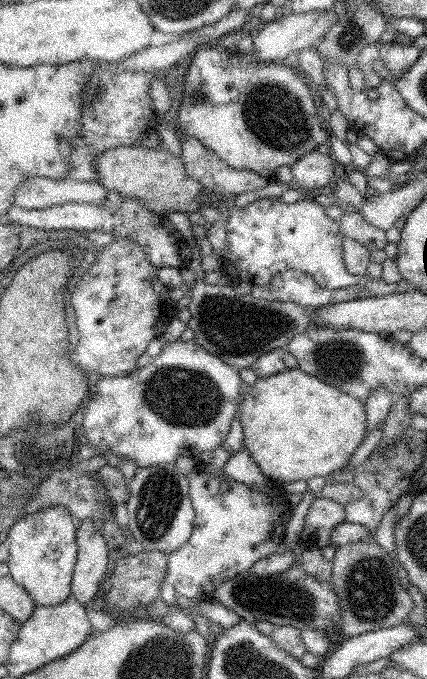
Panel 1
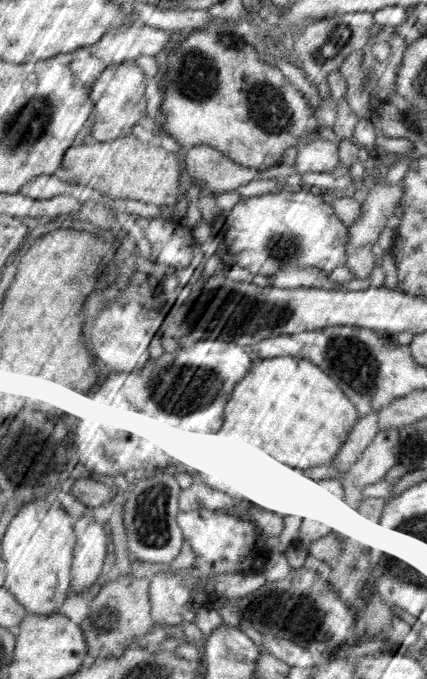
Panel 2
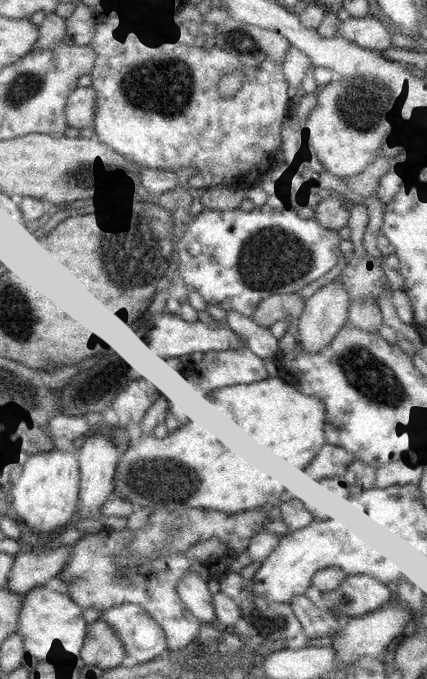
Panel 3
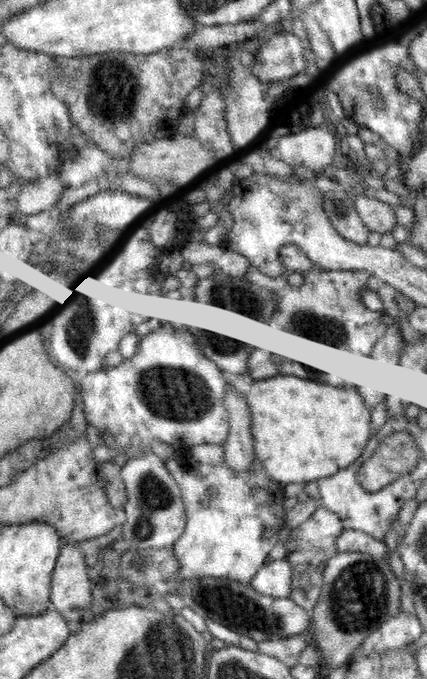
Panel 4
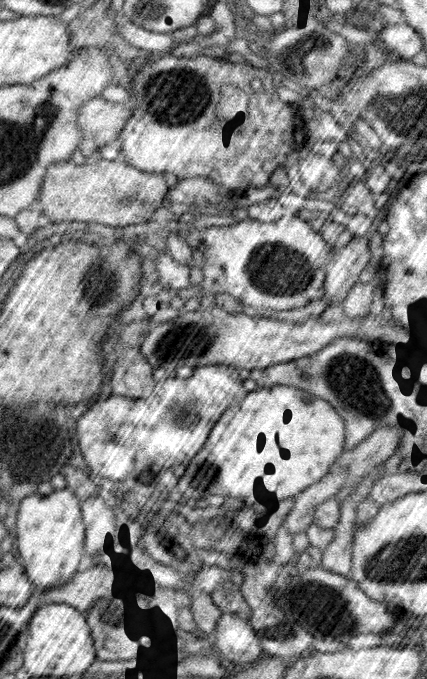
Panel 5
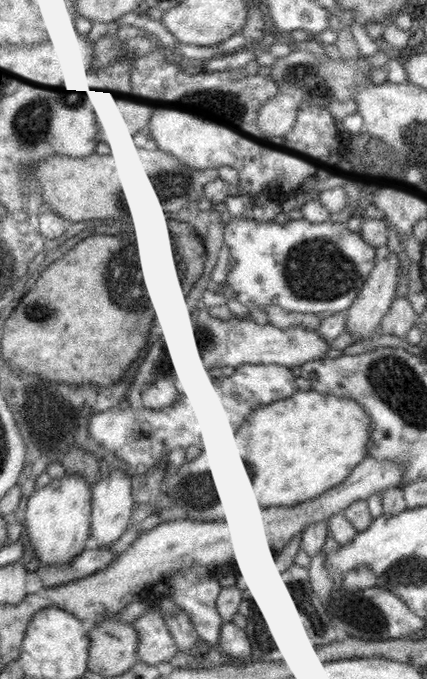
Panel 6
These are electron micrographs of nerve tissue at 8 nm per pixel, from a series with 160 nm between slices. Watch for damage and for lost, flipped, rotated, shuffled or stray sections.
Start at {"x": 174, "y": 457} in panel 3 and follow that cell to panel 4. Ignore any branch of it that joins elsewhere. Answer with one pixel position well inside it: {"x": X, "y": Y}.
{"x": 300, "y": 431}

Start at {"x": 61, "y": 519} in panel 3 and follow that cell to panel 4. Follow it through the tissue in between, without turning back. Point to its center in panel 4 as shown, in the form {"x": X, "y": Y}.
{"x": 22, "y": 556}

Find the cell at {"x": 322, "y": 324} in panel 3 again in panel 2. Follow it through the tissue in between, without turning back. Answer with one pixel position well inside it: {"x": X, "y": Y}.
{"x": 378, "y": 206}

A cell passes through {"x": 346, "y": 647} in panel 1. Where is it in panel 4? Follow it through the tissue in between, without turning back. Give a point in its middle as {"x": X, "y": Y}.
{"x": 400, "y": 630}

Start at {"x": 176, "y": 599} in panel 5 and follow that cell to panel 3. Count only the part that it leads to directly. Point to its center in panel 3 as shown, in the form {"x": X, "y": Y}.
{"x": 143, "y": 639}

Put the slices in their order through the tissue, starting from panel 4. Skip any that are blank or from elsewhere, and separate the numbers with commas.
4, 1, 2, 5, 6, 3

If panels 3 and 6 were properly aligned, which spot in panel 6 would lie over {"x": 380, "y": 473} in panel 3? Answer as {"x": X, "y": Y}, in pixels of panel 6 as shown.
{"x": 407, "y": 496}

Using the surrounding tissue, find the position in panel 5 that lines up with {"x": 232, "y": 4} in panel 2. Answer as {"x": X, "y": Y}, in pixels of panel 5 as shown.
{"x": 225, "y": 25}

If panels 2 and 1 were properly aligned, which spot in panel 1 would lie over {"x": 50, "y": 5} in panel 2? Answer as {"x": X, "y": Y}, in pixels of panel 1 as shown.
{"x": 47, "y": 13}

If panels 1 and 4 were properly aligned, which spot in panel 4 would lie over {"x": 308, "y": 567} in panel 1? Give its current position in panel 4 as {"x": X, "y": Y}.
{"x": 297, "y": 579}

